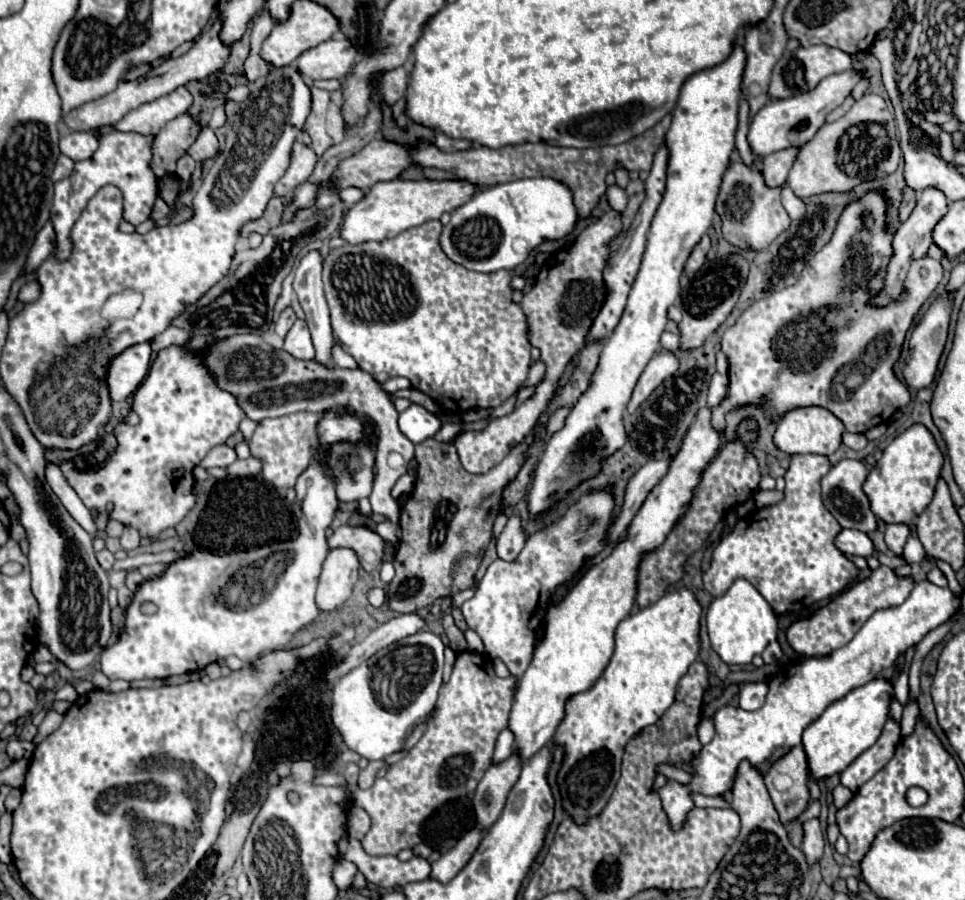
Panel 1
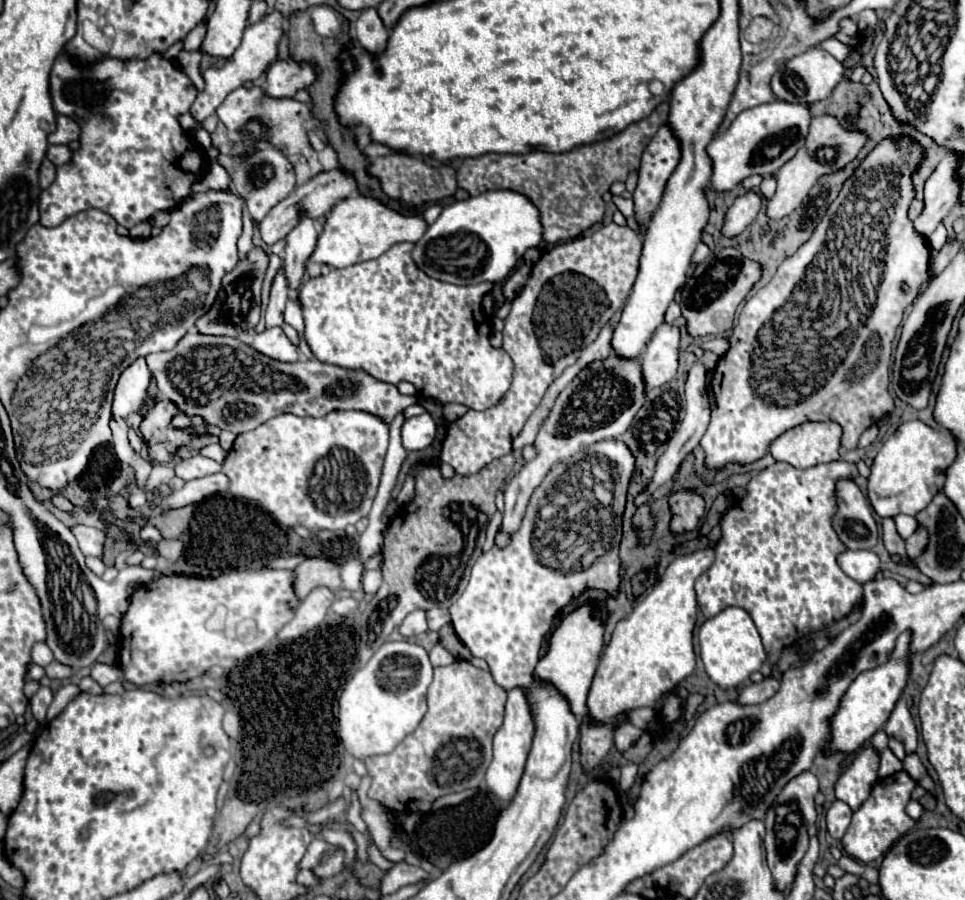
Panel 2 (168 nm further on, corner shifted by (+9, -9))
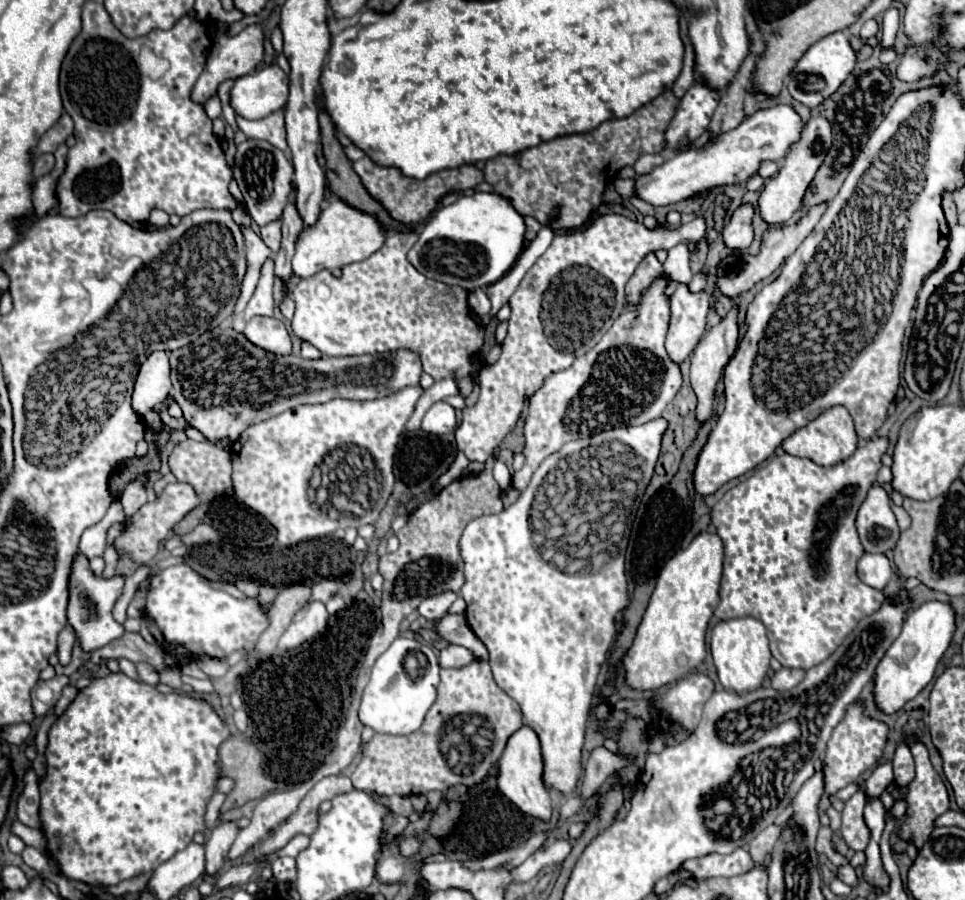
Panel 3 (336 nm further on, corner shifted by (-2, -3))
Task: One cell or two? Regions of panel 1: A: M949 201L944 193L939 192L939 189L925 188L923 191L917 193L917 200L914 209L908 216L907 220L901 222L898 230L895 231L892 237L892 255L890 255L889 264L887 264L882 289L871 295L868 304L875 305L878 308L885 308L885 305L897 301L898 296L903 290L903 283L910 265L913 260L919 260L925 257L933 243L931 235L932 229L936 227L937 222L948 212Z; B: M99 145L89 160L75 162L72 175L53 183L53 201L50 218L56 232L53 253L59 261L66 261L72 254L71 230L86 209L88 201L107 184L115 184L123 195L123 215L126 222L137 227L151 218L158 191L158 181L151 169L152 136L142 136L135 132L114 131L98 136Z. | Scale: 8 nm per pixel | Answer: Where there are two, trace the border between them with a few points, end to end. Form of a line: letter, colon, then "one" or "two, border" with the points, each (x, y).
A: one
B: one

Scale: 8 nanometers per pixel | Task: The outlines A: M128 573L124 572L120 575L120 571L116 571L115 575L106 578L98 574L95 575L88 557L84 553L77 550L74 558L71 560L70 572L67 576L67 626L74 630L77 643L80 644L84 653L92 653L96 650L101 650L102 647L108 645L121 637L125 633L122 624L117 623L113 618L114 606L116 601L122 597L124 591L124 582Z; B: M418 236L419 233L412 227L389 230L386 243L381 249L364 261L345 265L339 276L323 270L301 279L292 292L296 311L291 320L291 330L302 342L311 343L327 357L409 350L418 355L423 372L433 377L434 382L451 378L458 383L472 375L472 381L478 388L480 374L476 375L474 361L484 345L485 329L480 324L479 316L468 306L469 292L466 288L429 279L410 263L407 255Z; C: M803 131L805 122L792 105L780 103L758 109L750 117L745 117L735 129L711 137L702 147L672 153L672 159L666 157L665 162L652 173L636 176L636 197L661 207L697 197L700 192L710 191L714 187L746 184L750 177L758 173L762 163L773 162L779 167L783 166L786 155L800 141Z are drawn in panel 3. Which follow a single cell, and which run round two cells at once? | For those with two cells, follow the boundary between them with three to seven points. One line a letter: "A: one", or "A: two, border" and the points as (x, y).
A: one
B: one
C: one

